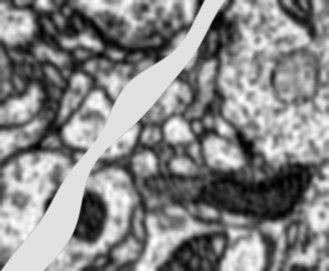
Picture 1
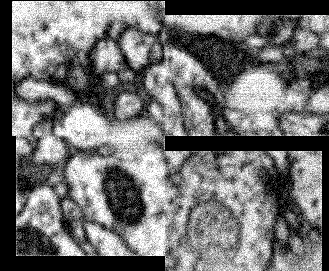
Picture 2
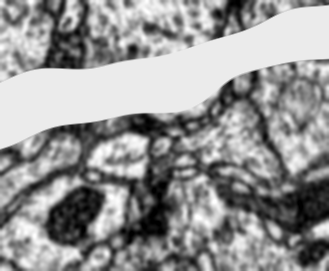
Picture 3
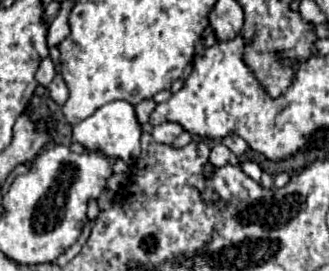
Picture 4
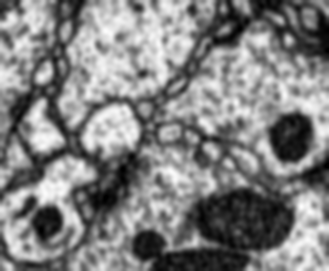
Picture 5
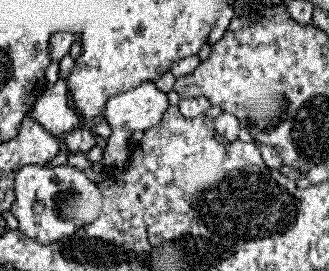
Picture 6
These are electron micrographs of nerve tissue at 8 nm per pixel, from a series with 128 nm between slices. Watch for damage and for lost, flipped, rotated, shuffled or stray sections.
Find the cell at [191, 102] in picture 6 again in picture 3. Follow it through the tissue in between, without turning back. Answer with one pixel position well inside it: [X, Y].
[184, 160]

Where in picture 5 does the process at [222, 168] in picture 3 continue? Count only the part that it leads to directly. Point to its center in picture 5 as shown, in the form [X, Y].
[248, 162]

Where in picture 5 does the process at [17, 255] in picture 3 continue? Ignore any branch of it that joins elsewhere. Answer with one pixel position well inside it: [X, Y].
[38, 221]

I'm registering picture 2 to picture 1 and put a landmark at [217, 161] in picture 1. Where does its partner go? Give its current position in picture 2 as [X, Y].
[297, 44]

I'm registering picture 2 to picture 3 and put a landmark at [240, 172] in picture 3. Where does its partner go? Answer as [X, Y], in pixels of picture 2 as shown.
[279, 36]

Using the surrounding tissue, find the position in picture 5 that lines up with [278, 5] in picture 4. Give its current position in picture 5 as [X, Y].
[283, 14]

